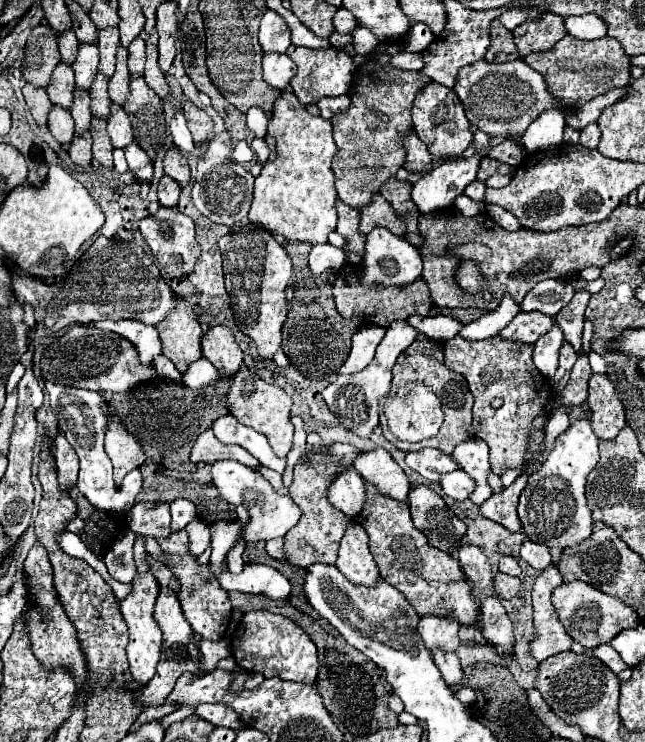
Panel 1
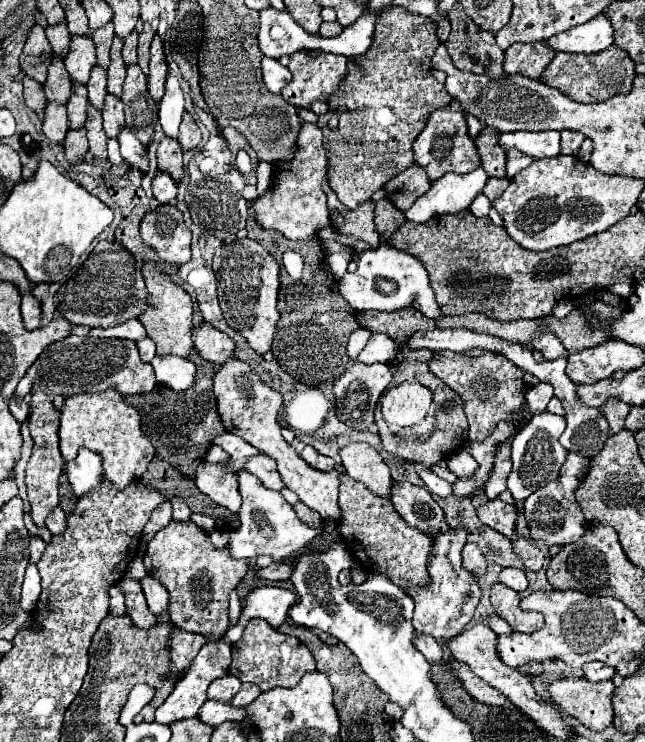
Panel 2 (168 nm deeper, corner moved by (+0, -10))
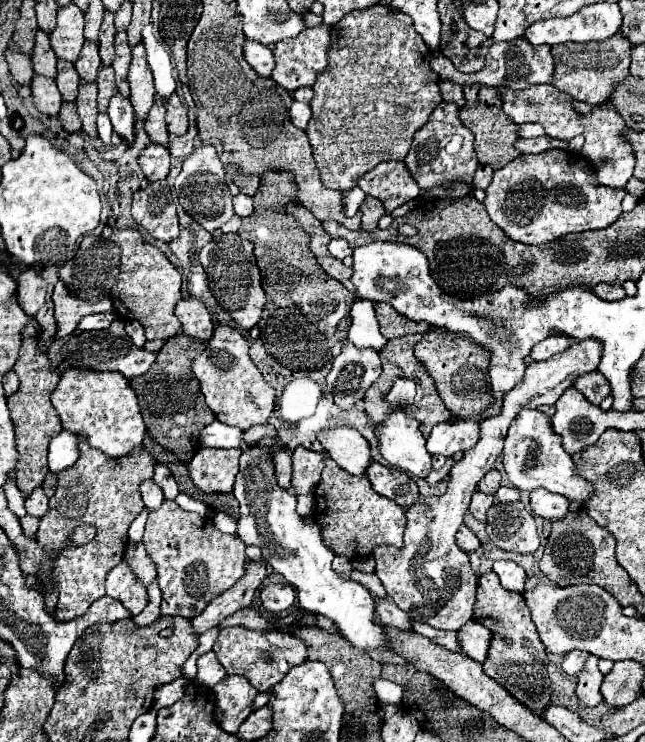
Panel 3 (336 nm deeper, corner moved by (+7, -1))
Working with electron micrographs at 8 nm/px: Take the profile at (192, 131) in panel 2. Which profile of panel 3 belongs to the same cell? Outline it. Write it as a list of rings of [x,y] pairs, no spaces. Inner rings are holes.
[[[171,94],[171,98],[167,98],[165,102],[167,106],[167,130],[171,134],[185,134],[187,132],[187,108],[185,104],[179,100],[177,94]]]

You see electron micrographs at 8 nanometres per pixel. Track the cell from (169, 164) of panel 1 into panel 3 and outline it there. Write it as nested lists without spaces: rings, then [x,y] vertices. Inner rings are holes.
[[[155,98],[147,118],[145,118],[145,132],[149,134],[151,142],[157,142],[157,144],[163,144],[167,146],[169,144],[169,132],[167,132],[167,122],[165,122],[165,102],[163,98]]]

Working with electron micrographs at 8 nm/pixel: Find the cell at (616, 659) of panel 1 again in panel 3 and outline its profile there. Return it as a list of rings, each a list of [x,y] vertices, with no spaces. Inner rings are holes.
[[[573,650],[573,652],[569,652],[569,654],[563,658],[563,662],[561,662],[561,670],[563,670],[563,674],[567,674],[567,676],[575,676],[575,674],[583,668],[587,656],[589,656],[589,654],[587,654],[587,652],[581,652],[581,650]]]

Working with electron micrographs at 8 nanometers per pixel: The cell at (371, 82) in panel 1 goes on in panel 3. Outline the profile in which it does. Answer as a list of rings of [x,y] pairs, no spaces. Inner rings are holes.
[[[383,4],[351,12],[331,26],[331,46],[327,52],[329,64],[313,84],[315,94],[309,104],[313,118],[305,132],[313,146],[313,158],[321,180],[327,188],[345,192],[357,186],[357,178],[379,162],[391,158],[403,160],[409,152],[413,134],[425,126],[431,112],[443,102],[443,98],[439,92],[439,76],[429,66],[431,50],[425,46],[421,34],[415,32],[411,16],[387,10]]]

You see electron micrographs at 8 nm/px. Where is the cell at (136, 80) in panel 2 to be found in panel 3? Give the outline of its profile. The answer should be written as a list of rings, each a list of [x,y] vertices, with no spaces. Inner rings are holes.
[[[117,32],[117,36],[115,36],[115,60],[113,60],[111,66],[115,68],[117,88],[121,90],[121,94],[125,98],[129,98],[129,82],[127,82],[129,62],[131,62],[131,48],[127,44],[127,34],[125,32]]]

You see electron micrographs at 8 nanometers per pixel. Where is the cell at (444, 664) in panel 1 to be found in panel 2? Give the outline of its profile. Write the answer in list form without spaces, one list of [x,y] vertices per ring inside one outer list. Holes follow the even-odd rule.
[[[416,633],[416,635],[414,635],[414,645],[422,651],[422,655],[424,655],[430,663],[444,665],[444,649],[442,649],[442,645],[440,645],[434,637]]]

